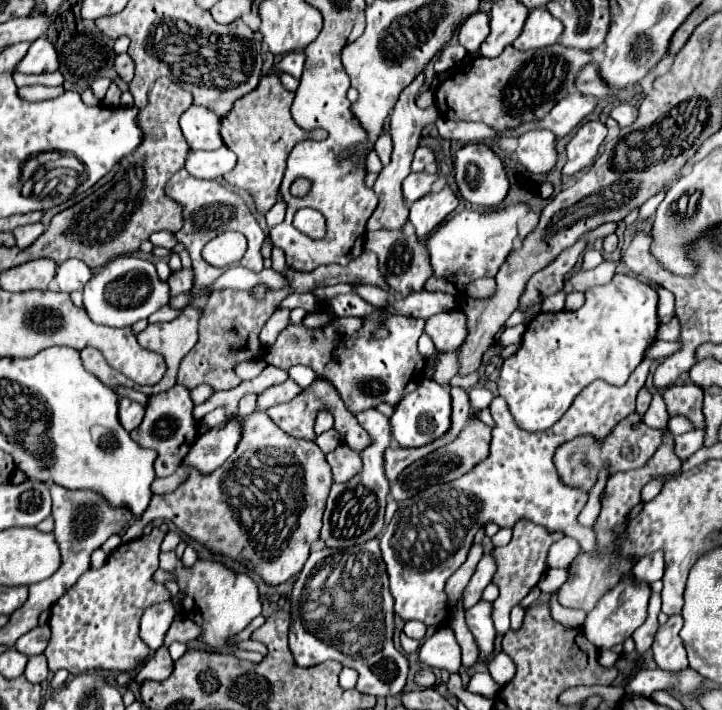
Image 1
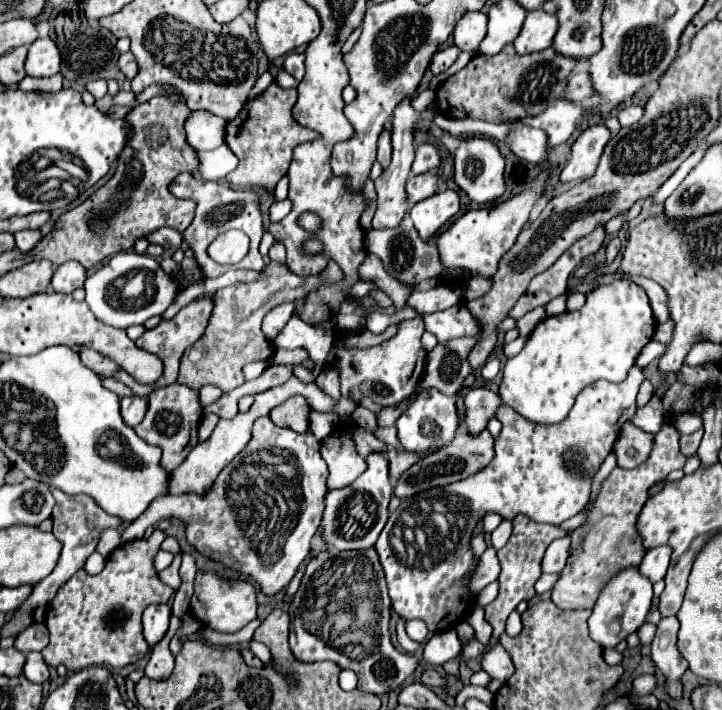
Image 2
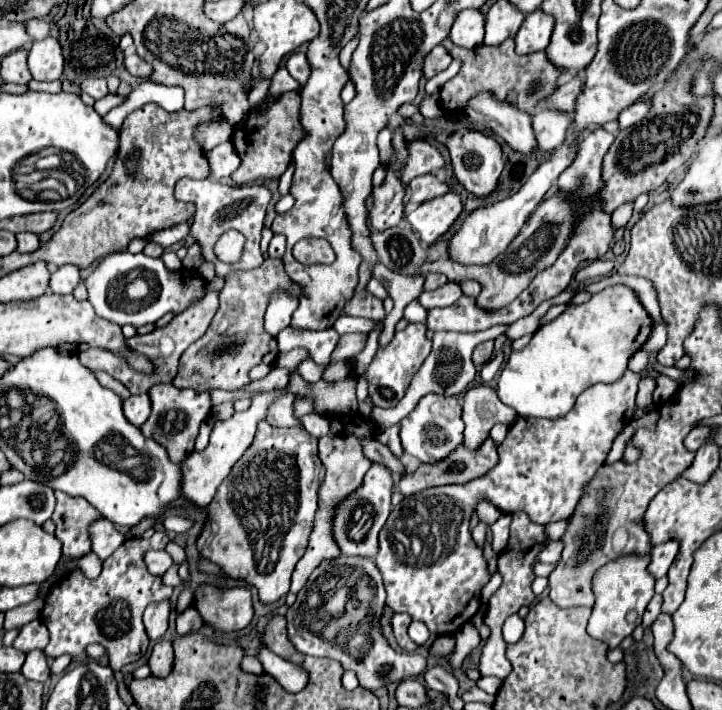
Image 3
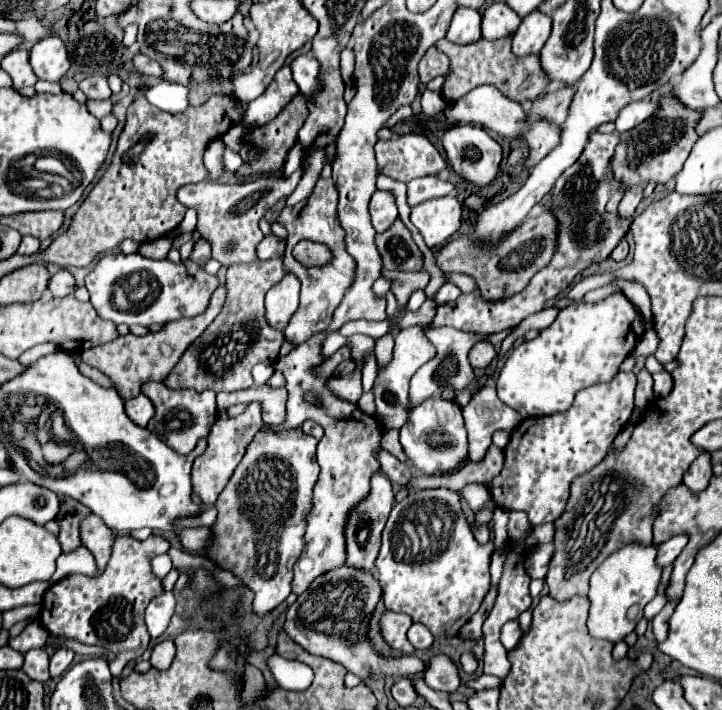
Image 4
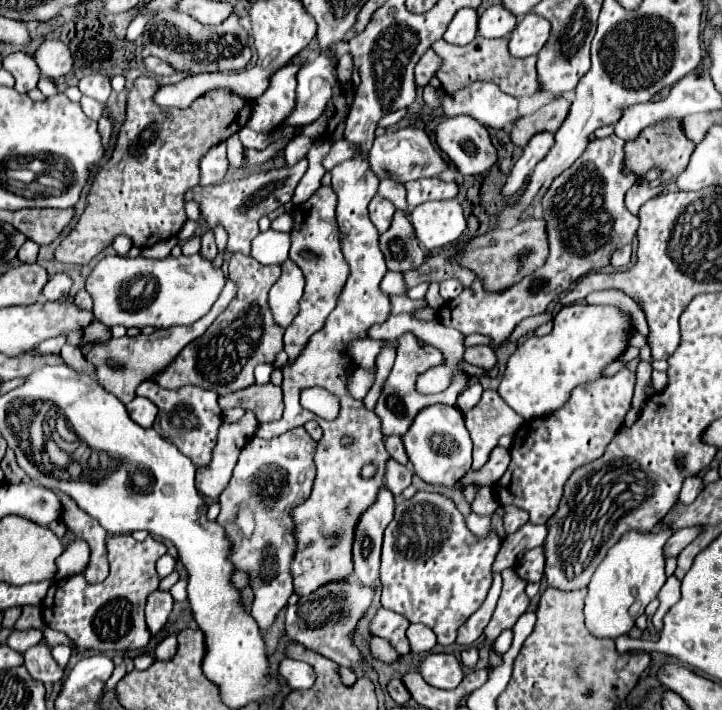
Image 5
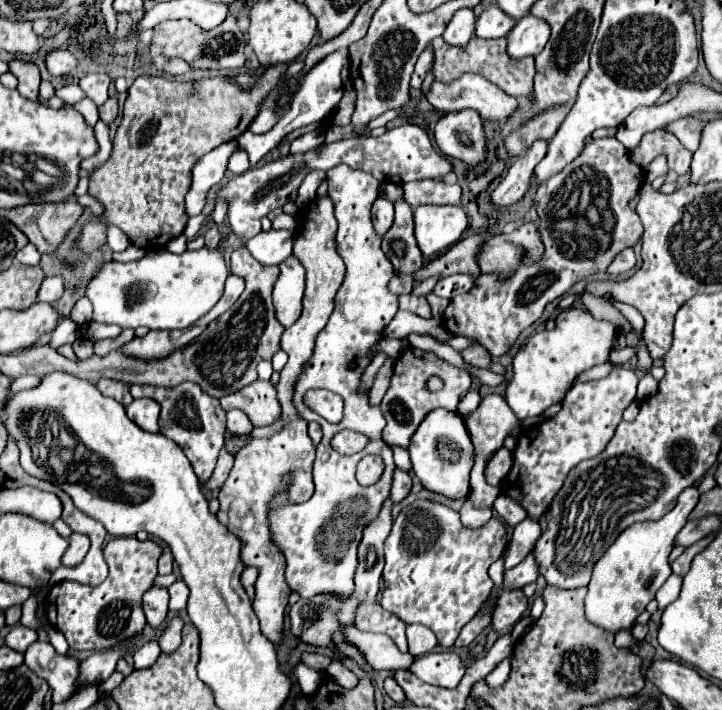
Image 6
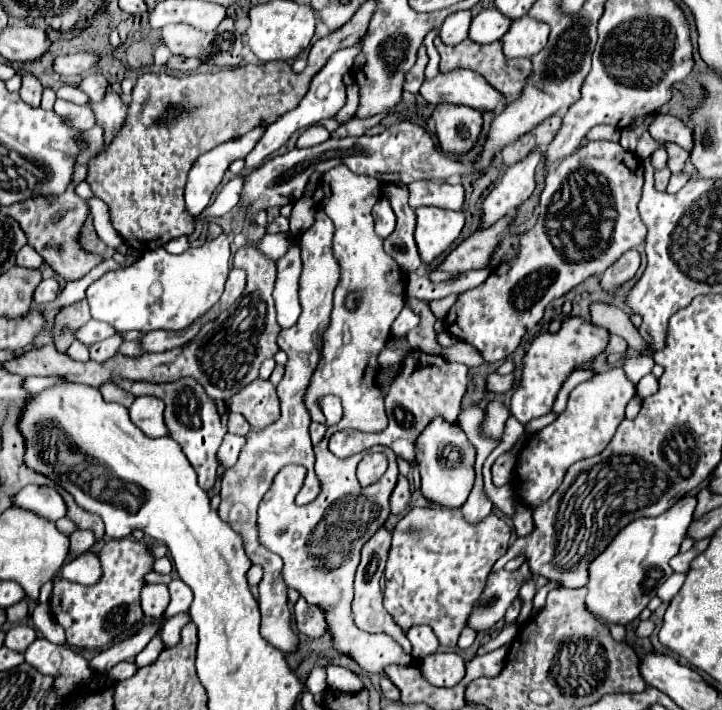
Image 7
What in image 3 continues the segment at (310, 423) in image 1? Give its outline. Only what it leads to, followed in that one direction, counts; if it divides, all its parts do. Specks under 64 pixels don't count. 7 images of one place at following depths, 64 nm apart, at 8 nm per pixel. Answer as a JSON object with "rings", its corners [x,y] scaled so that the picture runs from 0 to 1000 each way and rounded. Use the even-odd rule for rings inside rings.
{"rings":[[[465,510],[457,513],[449,524],[449,535],[474,535],[488,524],[488,510]],[[391,552],[374,572],[371,572],[371,583],[368,583],[368,594],[377,600],[410,600],[413,592],[404,586],[404,566],[407,566],[407,555],[402,552]]]}

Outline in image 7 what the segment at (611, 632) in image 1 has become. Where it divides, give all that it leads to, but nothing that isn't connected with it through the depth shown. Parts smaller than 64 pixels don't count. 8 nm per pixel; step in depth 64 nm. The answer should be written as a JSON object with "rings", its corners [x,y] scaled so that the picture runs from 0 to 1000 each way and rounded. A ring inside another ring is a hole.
{"rings":[[[947,699],[942,701],[925,721],[909,730],[884,730],[875,732],[867,744],[861,744],[848,766],[820,794],[814,797],[814,837],[812,851],[814,856],[850,879],[873,879],[878,870],[898,854],[898,848],[909,839],[914,823],[934,806],[928,800],[928,786],[942,777],[942,766],[950,758],[953,741],[958,735],[958,721],[964,713],[964,701]],[[886,839],[886,848],[881,842]]]}

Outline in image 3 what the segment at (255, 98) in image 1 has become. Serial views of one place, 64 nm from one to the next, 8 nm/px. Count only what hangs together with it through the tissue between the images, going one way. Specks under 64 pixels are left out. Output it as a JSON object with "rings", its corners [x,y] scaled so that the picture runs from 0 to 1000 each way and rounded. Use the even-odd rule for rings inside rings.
{"rings":[[[413,127],[391,132],[377,149],[363,158],[346,161],[338,172],[327,175],[324,206],[335,223],[332,237],[321,245],[324,259],[346,259],[357,251],[388,251],[404,225],[410,203],[418,197],[421,180],[416,175],[416,131]]]}

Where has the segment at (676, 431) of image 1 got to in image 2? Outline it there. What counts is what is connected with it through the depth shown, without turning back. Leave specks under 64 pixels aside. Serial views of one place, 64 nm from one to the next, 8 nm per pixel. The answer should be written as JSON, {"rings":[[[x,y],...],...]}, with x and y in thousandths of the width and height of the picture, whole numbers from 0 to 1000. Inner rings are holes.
{"rings":[[[939,582],[932,589],[931,596],[943,613],[957,611],[974,601],[974,590],[970,586],[960,586],[950,582]]]}

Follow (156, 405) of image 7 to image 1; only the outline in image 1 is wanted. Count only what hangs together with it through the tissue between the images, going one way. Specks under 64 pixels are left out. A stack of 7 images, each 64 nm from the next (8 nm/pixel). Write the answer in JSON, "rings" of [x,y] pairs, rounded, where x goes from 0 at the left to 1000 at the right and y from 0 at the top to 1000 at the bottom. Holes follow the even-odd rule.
{"rings":[[[169,561],[166,563],[166,594],[169,600],[183,608],[199,589],[199,572],[186,566],[186,563],[177,563],[177,561]]]}

